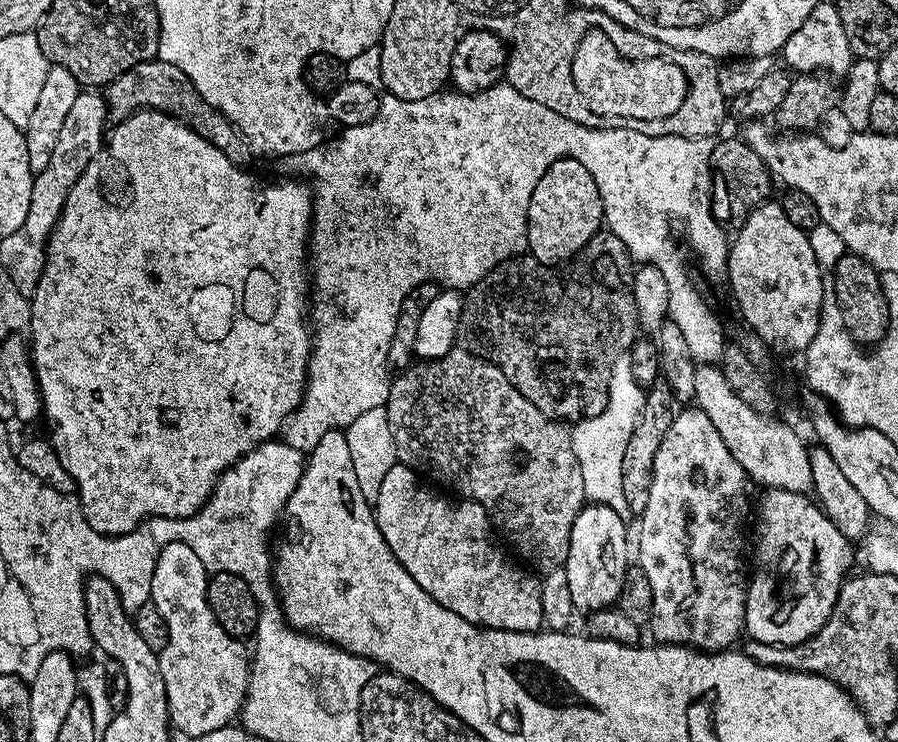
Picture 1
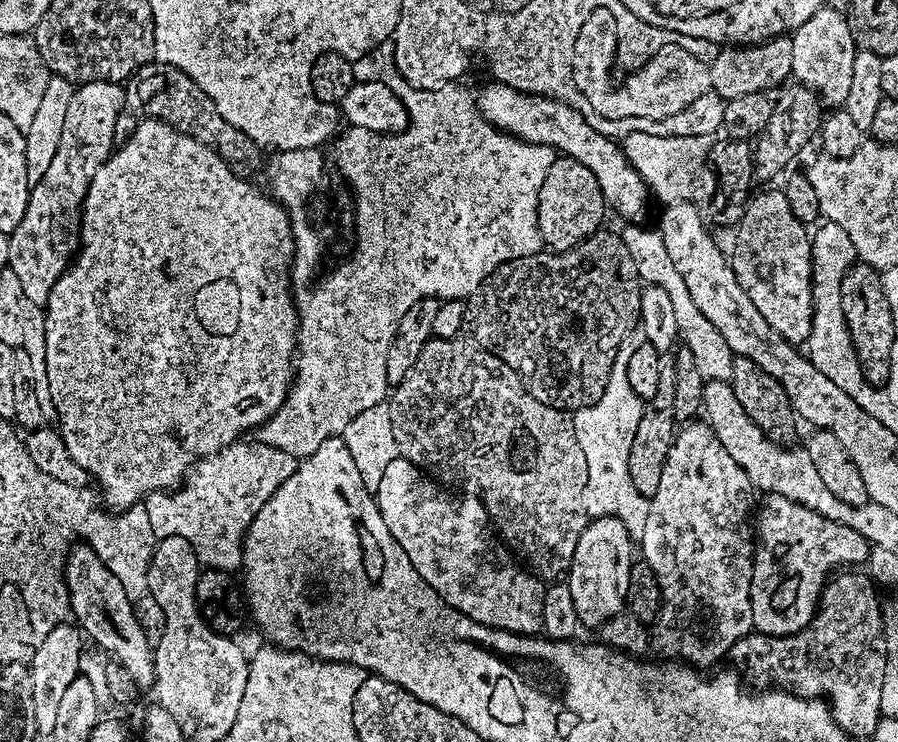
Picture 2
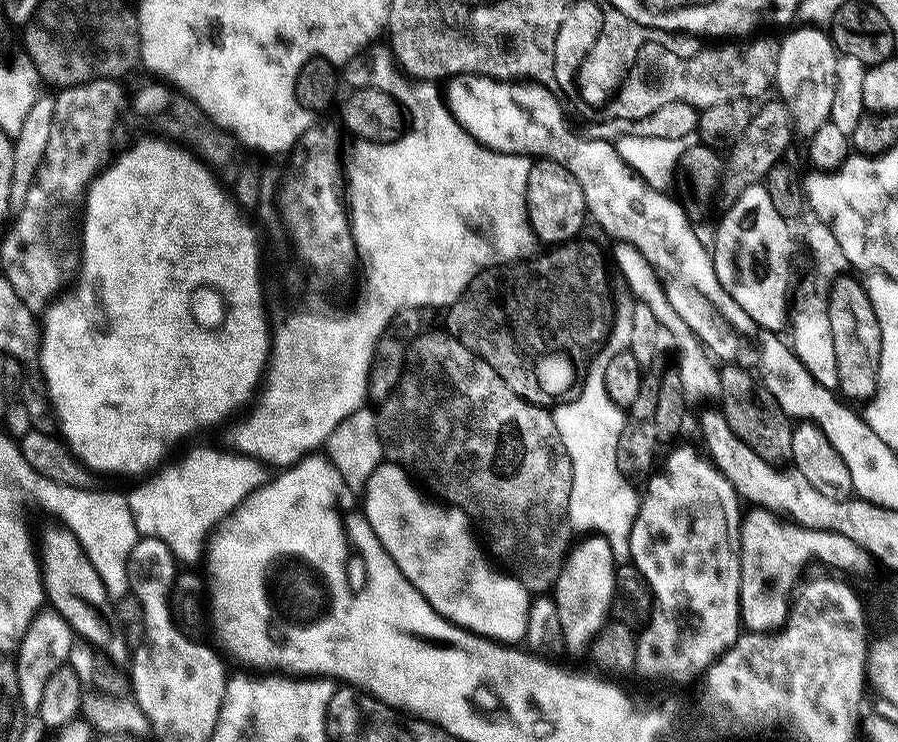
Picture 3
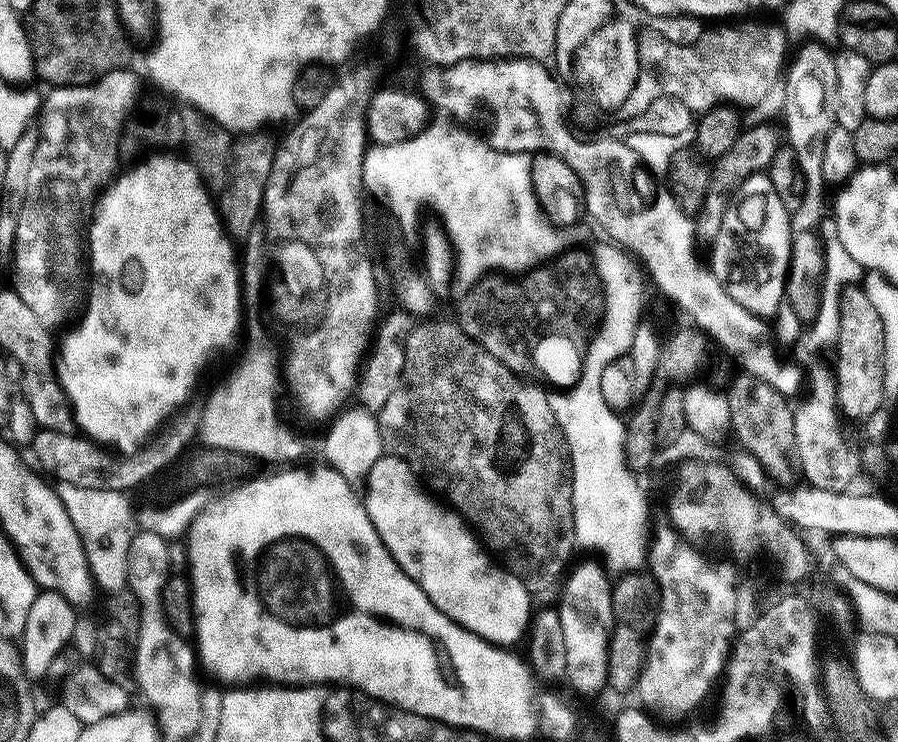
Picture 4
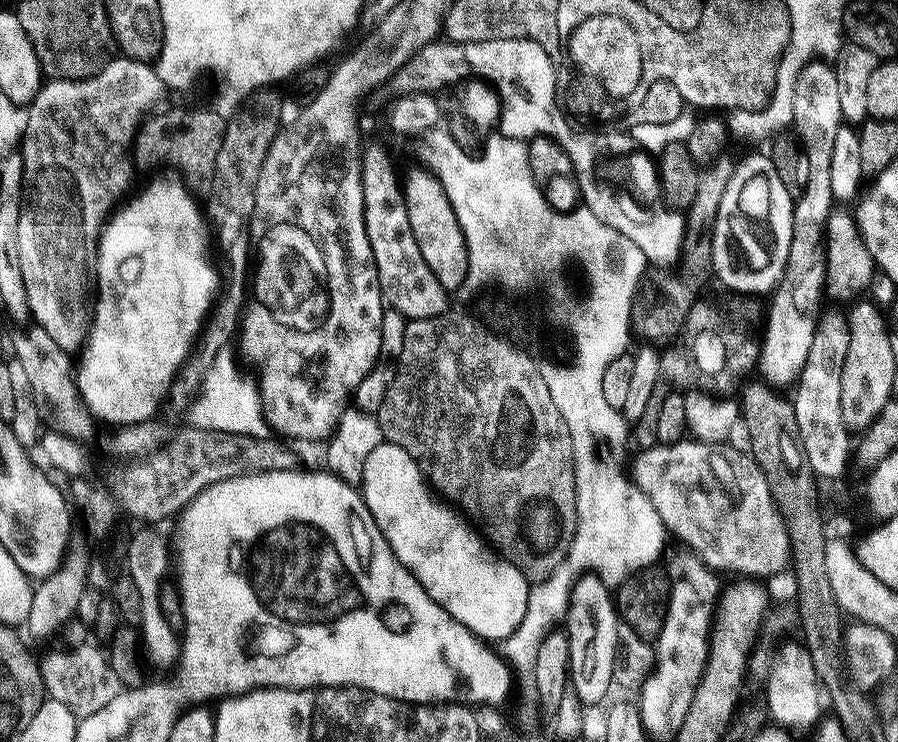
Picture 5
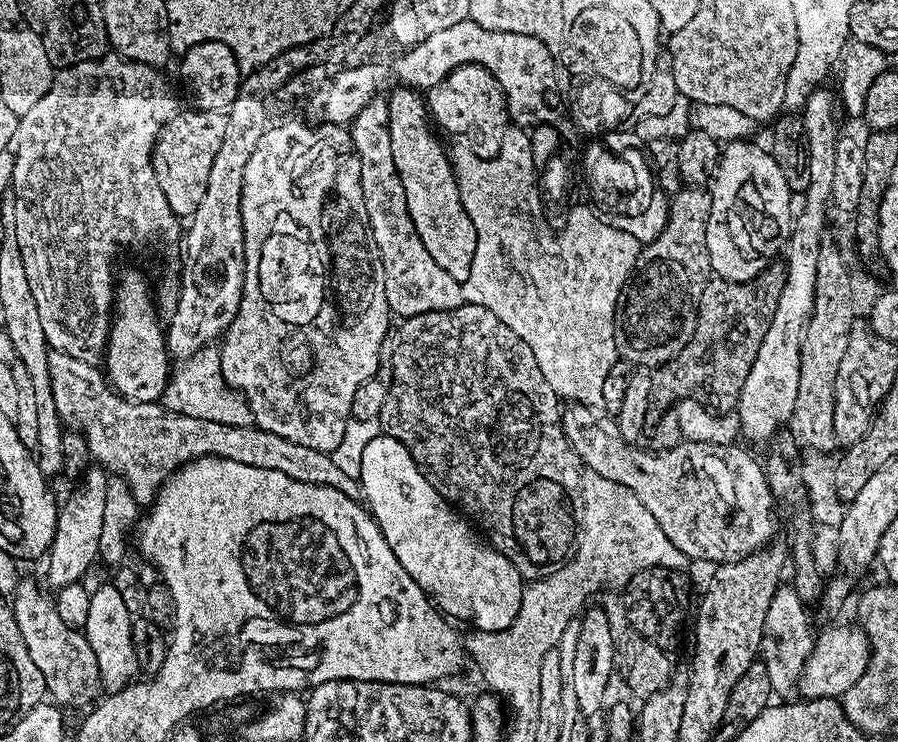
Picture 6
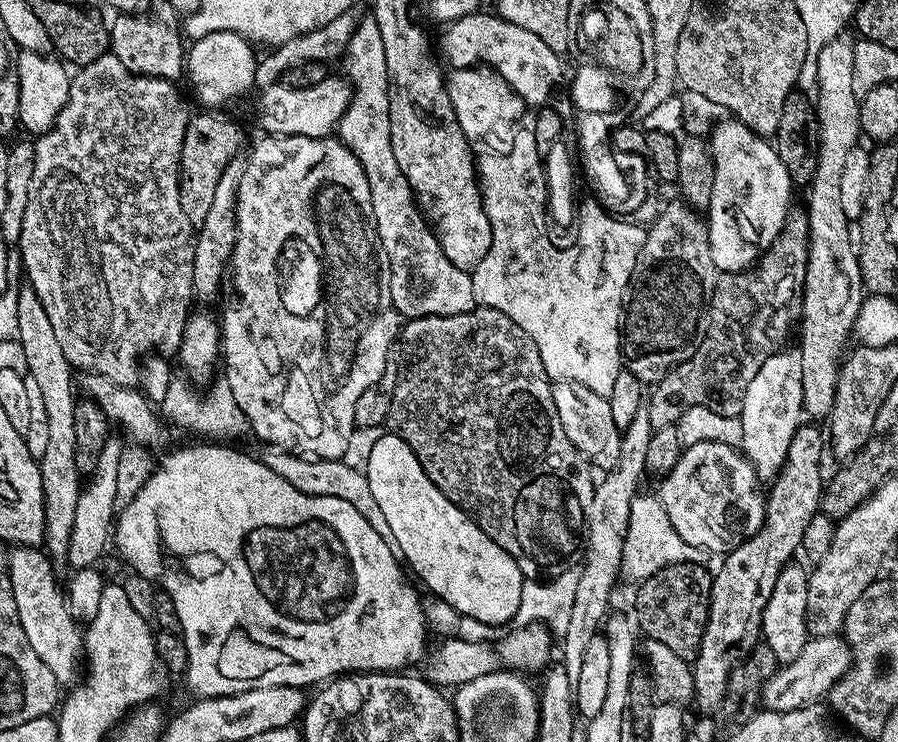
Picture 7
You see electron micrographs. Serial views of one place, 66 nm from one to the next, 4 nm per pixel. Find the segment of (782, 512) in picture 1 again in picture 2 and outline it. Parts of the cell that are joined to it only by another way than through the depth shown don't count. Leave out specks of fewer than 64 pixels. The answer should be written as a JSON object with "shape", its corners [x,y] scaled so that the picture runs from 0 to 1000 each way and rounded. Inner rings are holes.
{"shape":[[[856,670],[851,679],[851,686],[846,690],[846,697],[842,701],[842,751],[837,755],[837,782],[832,783],[833,788],[833,811],[837,818],[837,844],[843,853],[855,858],[885,858],[888,854],[894,853],[896,848],[904,840],[904,832],[911,825],[911,805],[923,780],[924,772],[928,768],[935,768],[939,760],[958,760],[961,761],[967,753],[969,735],[965,728],[962,728],[958,720],[950,716],[949,712],[943,712],[937,706],[930,706],[923,701],[915,699],[912,694],[905,690],[899,690],[895,685],[886,681],[882,675],[872,674],[869,670]]]}

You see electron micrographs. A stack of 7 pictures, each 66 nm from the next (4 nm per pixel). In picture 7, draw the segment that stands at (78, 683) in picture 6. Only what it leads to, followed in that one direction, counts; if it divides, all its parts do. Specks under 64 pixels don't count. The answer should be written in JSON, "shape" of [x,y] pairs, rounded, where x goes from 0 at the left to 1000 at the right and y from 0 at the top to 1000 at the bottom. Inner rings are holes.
{"shape":[[[19,735],[13,741],[7,772],[12,782],[21,836],[31,857],[35,879],[47,898],[56,900],[63,922],[81,923],[87,914],[87,895],[90,896],[94,884],[92,853],[77,825],[70,794],[65,790],[59,756],[35,735]]]}

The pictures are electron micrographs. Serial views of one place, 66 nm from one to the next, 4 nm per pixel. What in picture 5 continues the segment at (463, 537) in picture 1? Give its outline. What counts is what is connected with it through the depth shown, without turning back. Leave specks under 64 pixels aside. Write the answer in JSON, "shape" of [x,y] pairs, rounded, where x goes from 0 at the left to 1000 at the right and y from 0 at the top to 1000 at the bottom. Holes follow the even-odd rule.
{"shape":[[[427,596],[413,608],[412,615],[408,617],[406,623],[403,667],[408,682],[412,687],[412,693],[416,698],[416,704],[421,709],[421,714],[425,714],[430,730],[437,737],[439,747],[448,757],[448,763],[452,763],[452,768],[457,768],[457,774],[461,774],[463,783],[471,790],[474,801],[479,801],[479,806],[483,806],[483,811],[488,811],[488,817],[497,821],[509,838],[522,846],[528,856],[535,858],[536,864],[547,865],[546,863],[551,863],[551,865],[558,865],[565,861],[566,857],[572,854],[572,849],[577,846],[578,840],[581,838],[582,829],[586,827],[590,783],[567,755],[561,753],[560,749],[549,743],[537,726],[536,718],[507,683],[500,682],[493,673],[487,671],[483,667],[482,659],[479,656],[477,648],[468,637],[468,629],[463,627],[461,617],[457,617],[457,612],[452,612],[452,606],[448,606],[448,601]]]}

